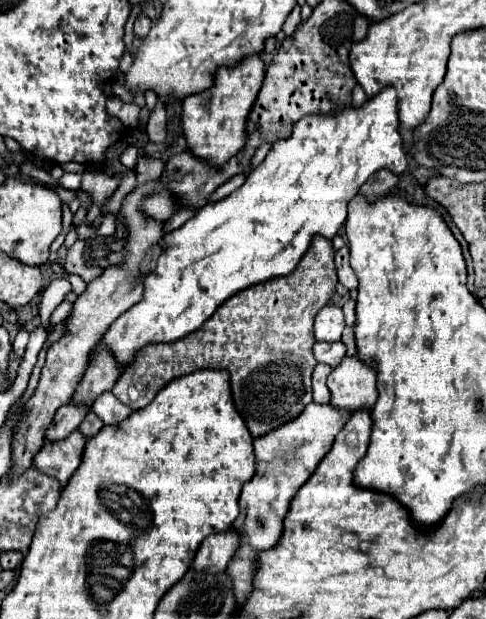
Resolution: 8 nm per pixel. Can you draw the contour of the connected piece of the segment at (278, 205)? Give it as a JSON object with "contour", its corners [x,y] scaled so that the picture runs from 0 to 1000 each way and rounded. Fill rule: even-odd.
{"contour":[[[792,141],[776,157],[739,176],[714,173],[689,186],[623,189],[607,199],[595,225],[562,231],[541,263],[508,283],[504,296],[488,309],[447,328],[426,328],[377,367],[344,376],[344,405],[327,412],[319,438],[294,447],[294,483],[224,528],[204,557],[191,561],[191,570],[204,561],[216,561],[228,567],[241,590],[257,596],[270,590],[282,567],[307,554],[364,551],[409,532],[442,506],[442,499],[484,473],[537,454],[595,444],[619,422],[619,412],[636,402],[648,380],[673,386],[693,380],[714,354],[718,325],[767,279],[800,273],[805,279],[825,283],[833,276],[837,247],[817,208],[817,150],[805,141]]]}

